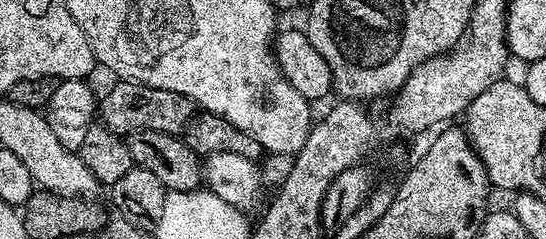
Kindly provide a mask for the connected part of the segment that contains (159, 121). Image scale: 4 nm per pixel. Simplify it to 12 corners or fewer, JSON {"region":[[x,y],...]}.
{"region":[[120,80],[98,118],[121,136],[183,135],[195,102]]}

